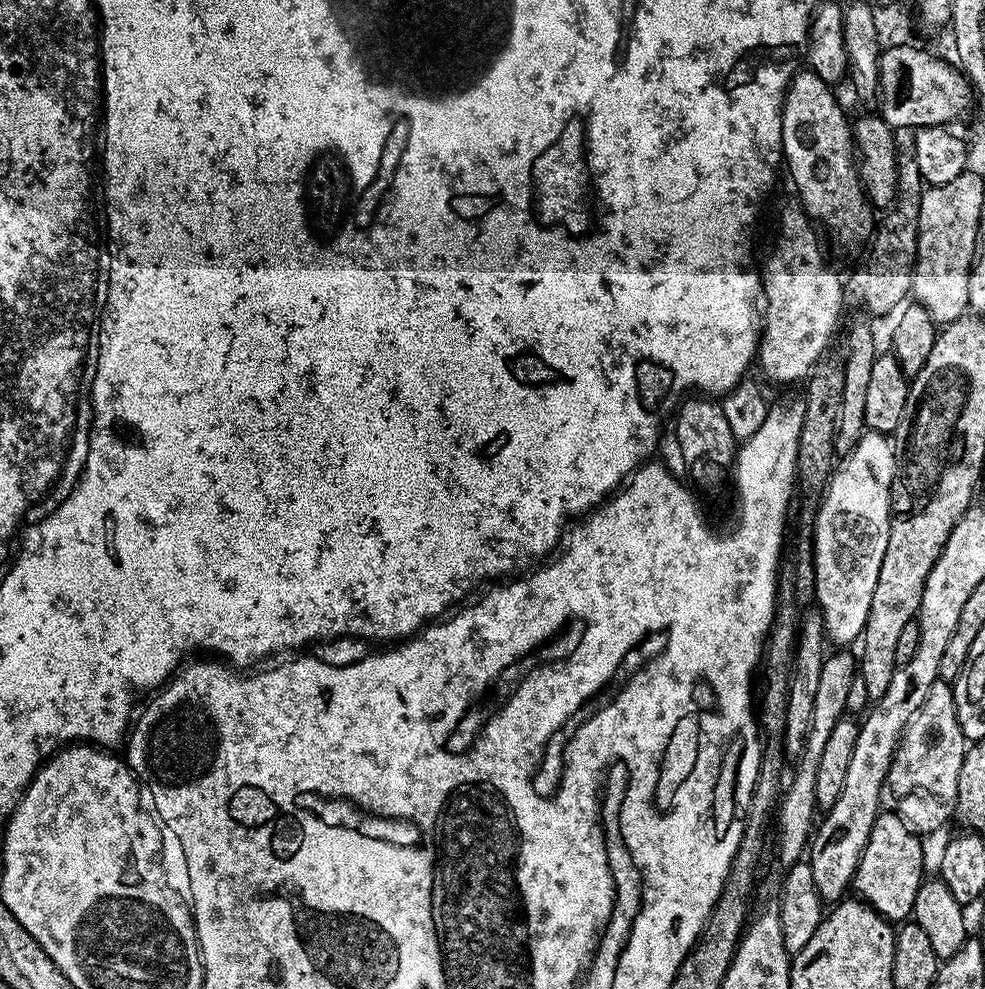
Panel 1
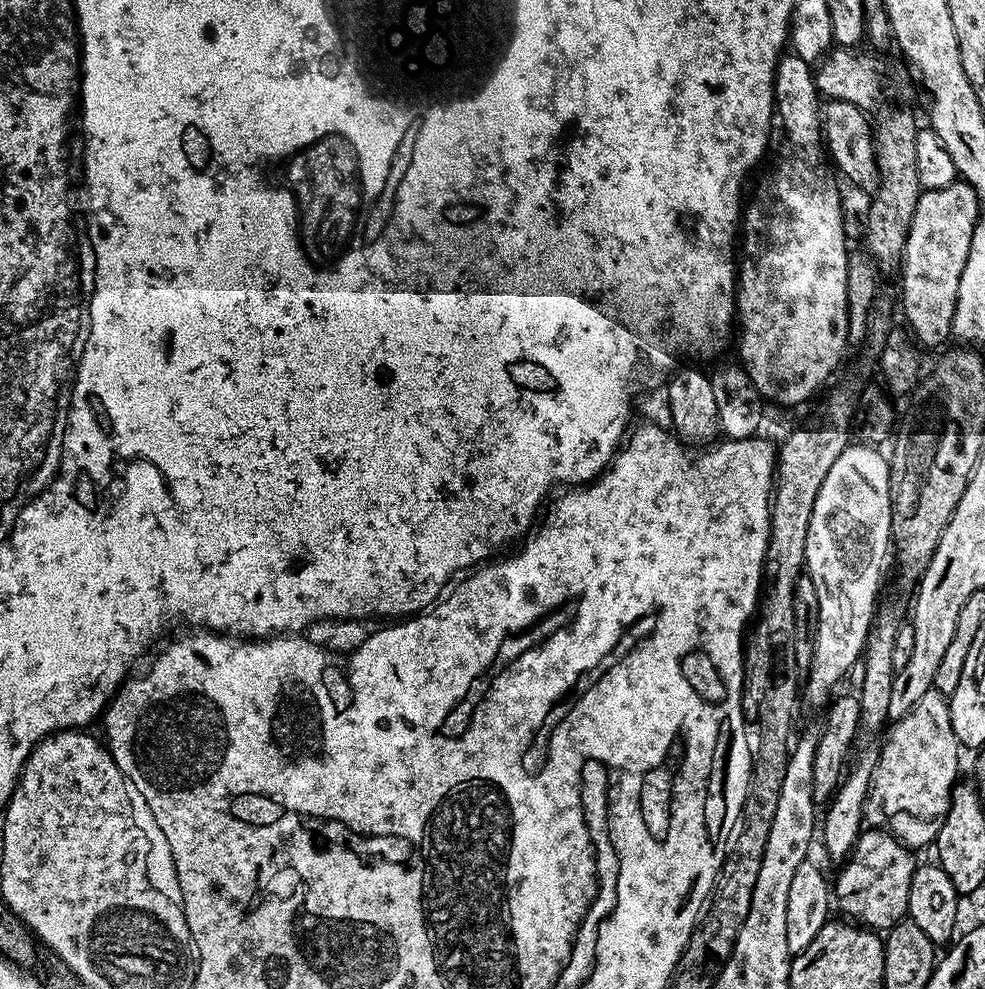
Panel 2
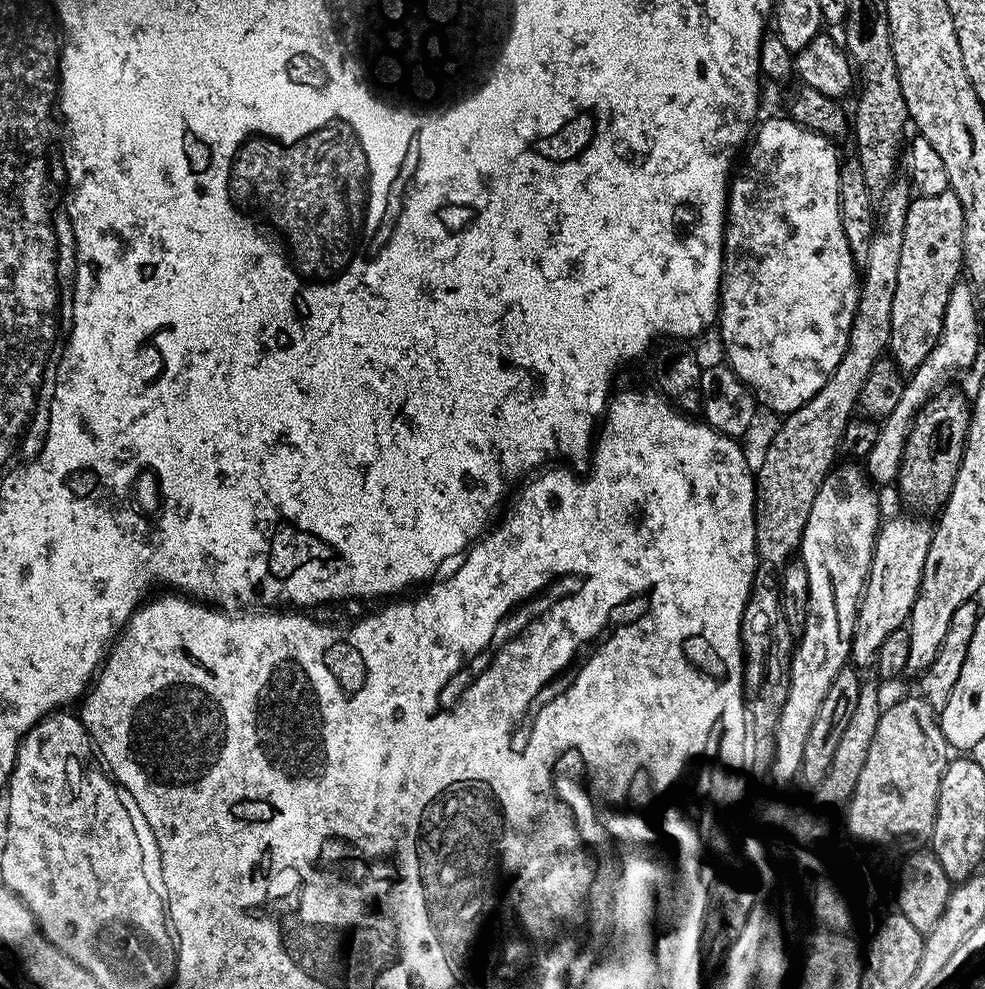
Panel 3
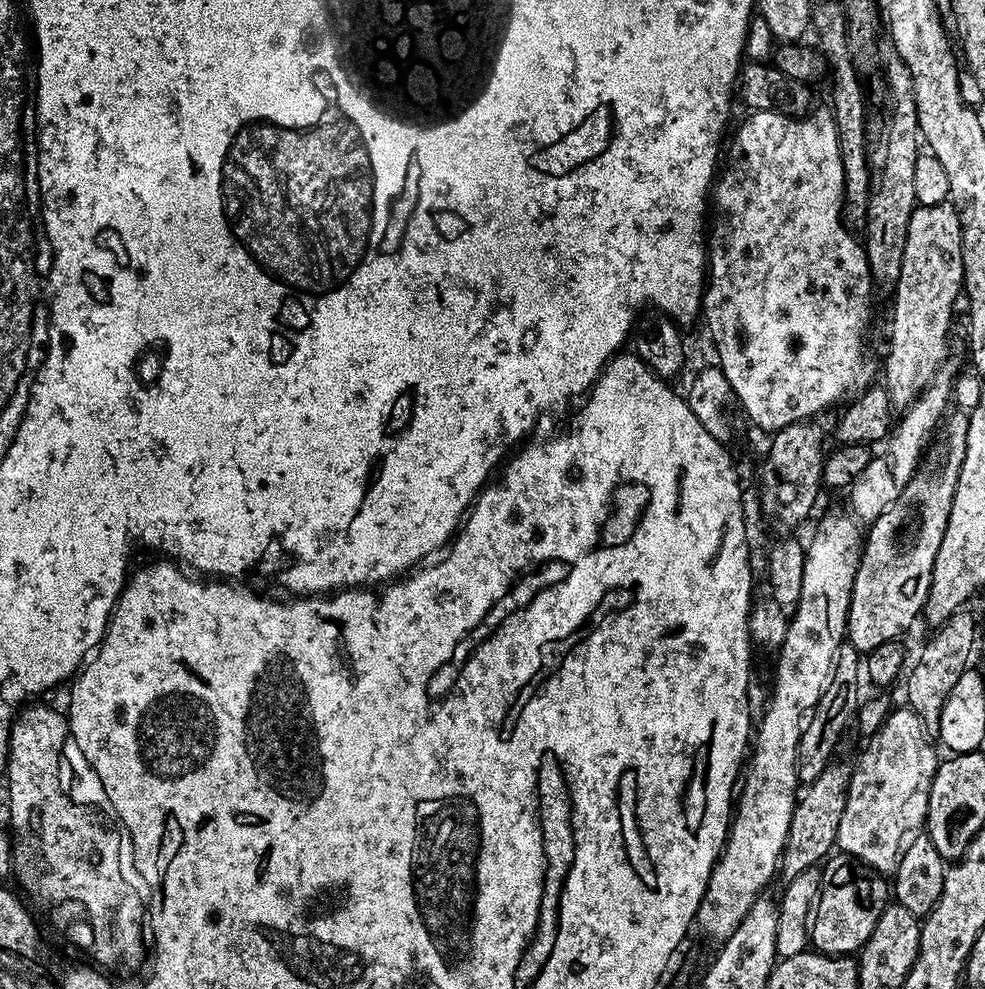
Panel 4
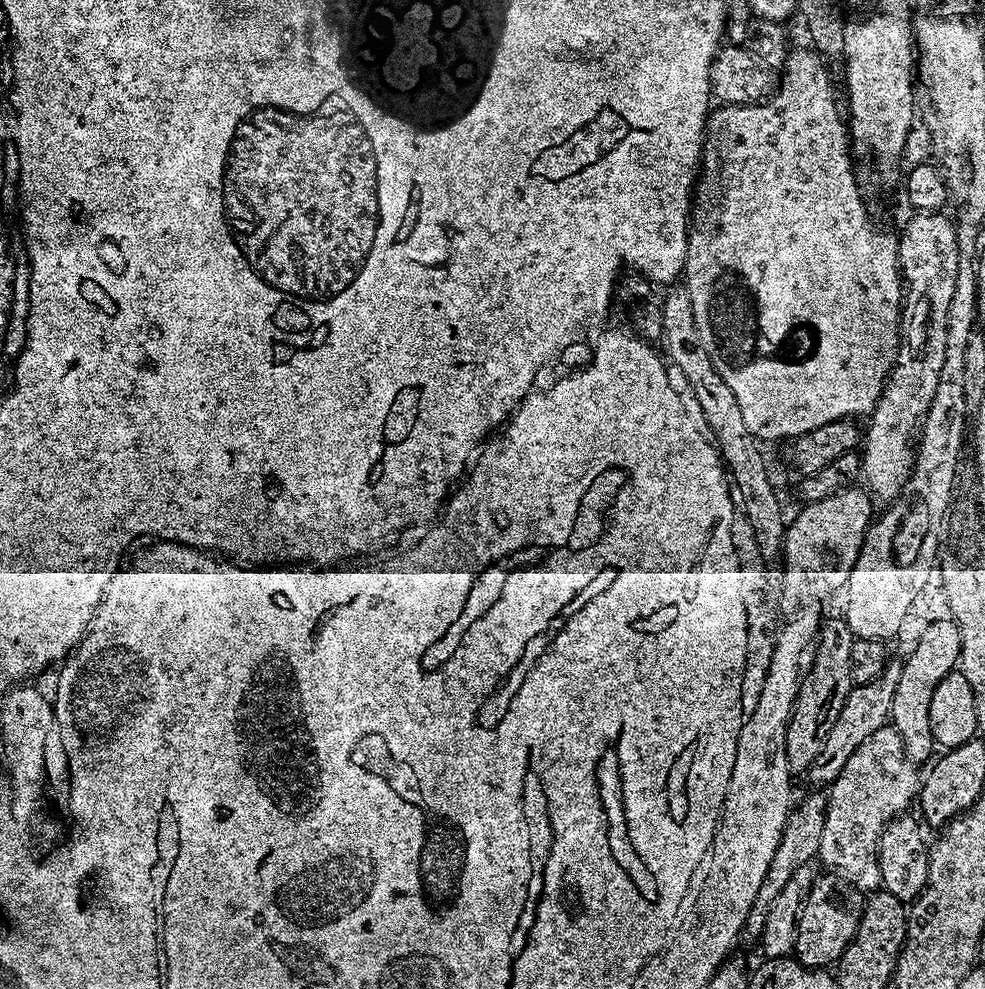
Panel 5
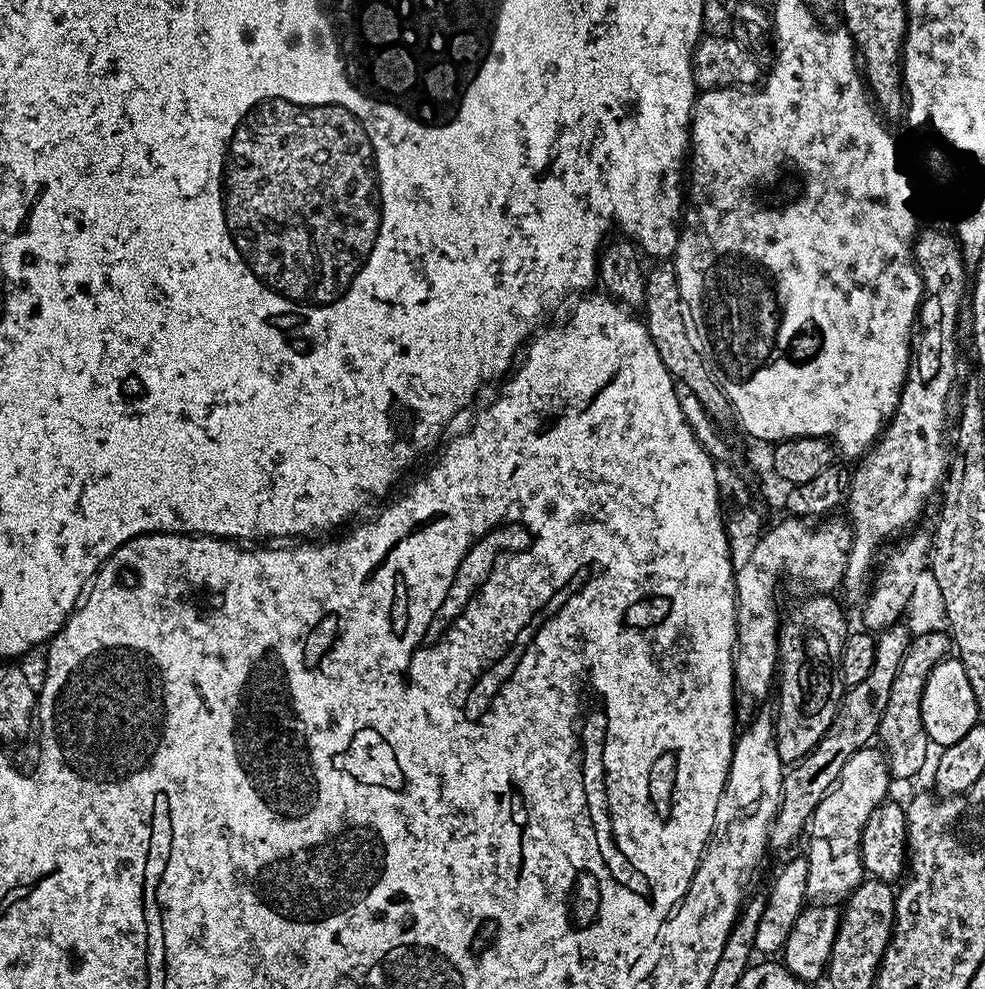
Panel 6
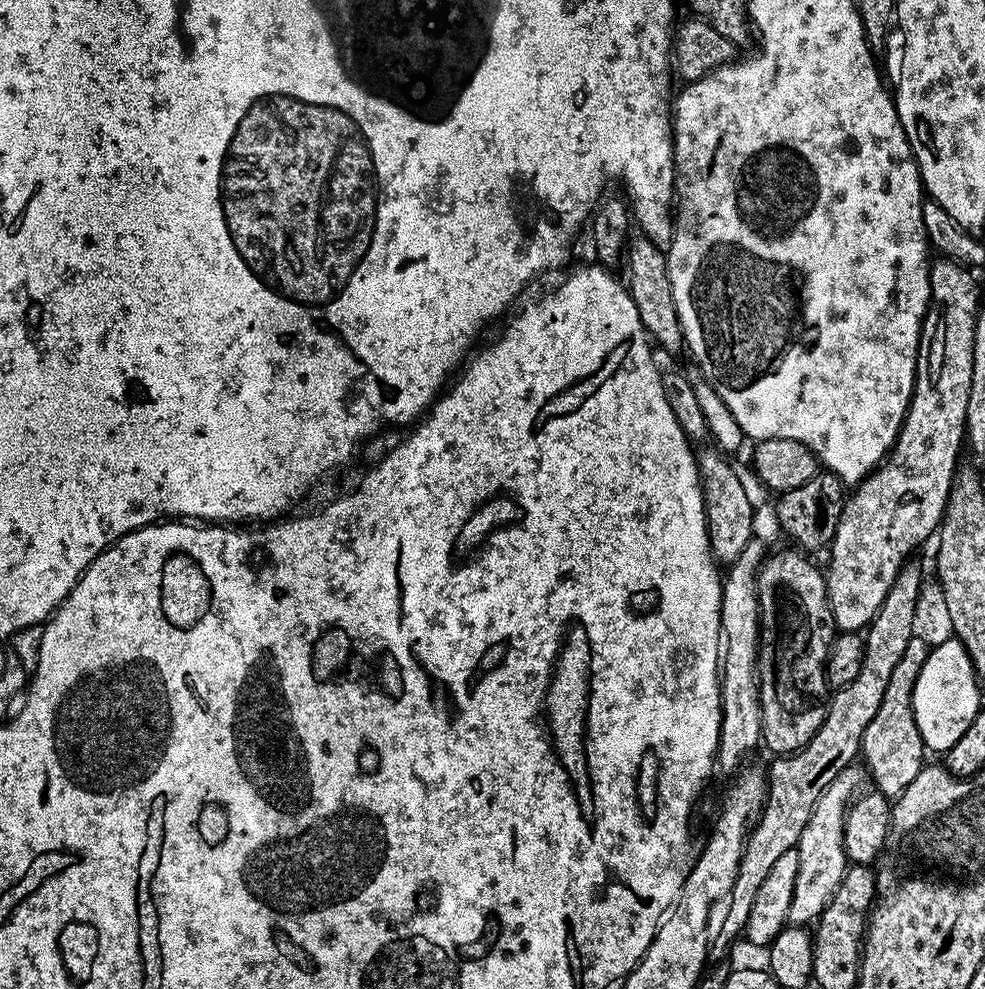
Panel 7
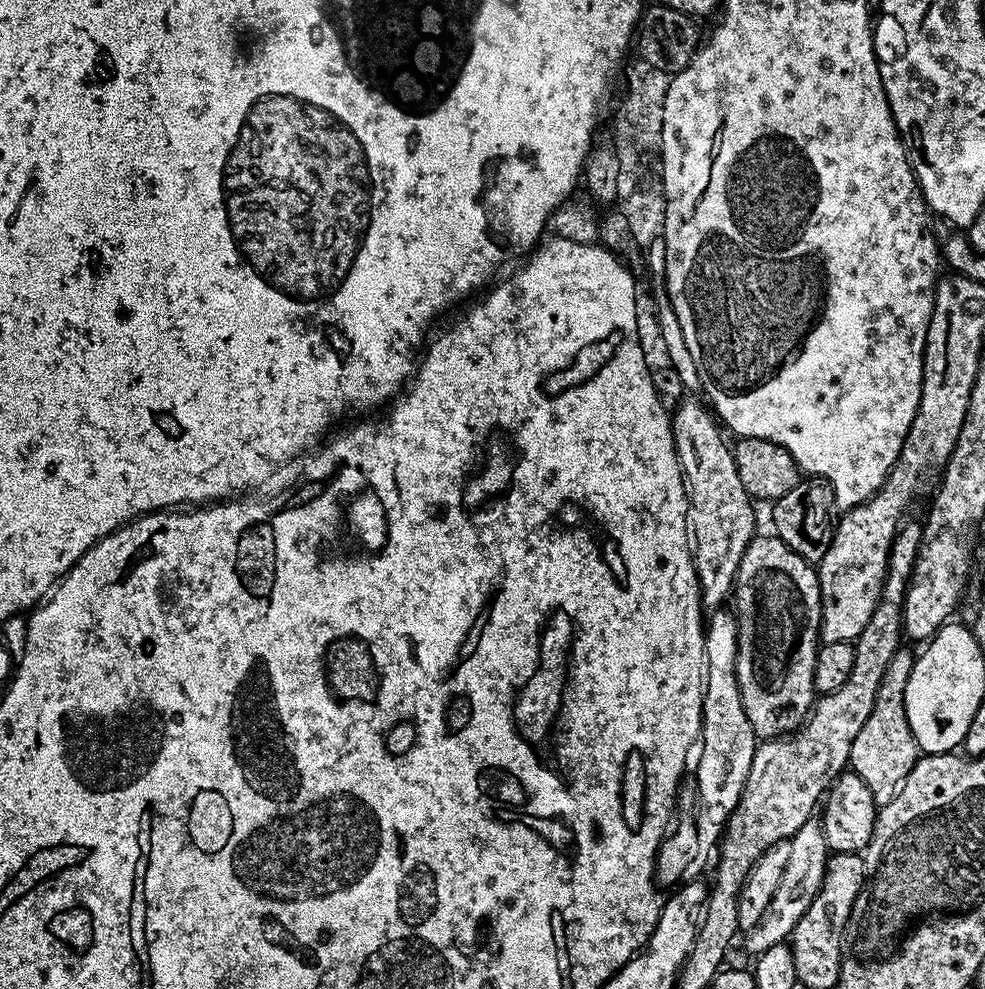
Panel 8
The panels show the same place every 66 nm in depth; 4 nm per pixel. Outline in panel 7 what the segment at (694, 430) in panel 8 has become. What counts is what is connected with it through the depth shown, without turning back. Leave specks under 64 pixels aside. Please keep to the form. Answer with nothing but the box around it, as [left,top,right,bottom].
[700,451,753,565]

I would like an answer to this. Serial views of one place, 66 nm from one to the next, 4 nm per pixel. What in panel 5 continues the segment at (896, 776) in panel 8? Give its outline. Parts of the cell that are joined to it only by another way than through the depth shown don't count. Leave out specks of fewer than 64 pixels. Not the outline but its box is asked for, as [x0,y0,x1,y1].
[890,618,962,762]

